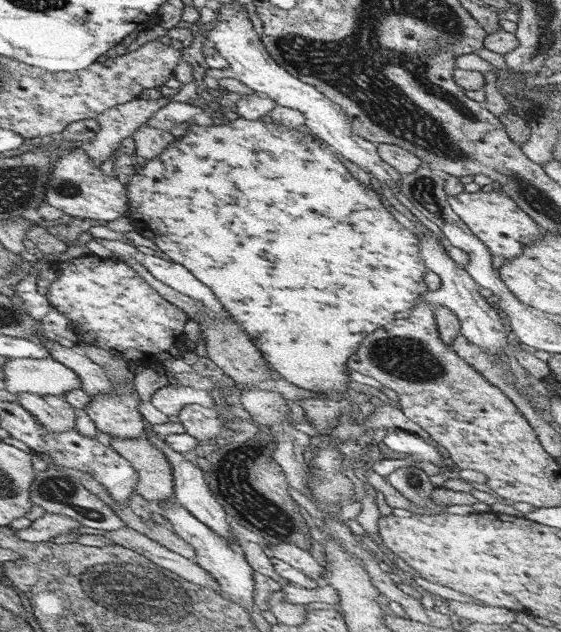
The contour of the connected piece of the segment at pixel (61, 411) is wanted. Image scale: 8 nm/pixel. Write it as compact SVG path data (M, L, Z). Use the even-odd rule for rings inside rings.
M18 393L16 403L30 413L44 430L66 432L75 426L73 408L61 396Z

